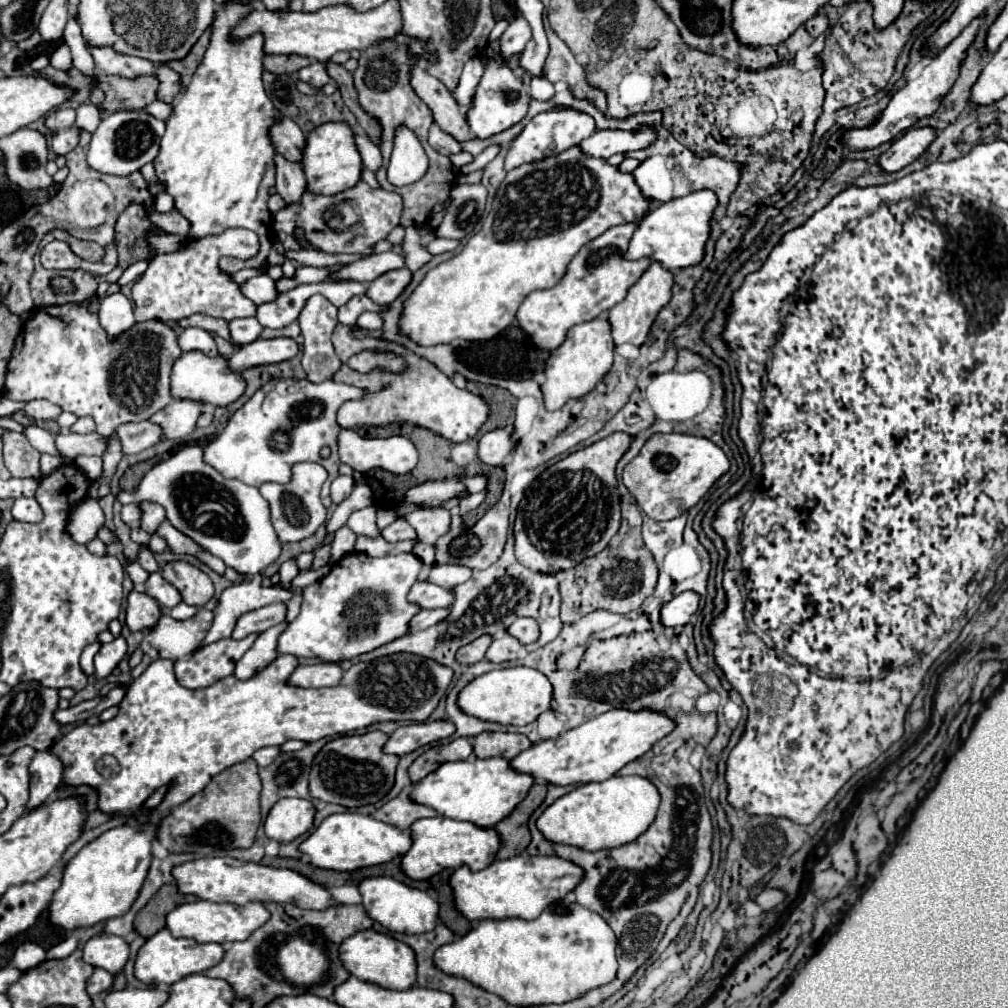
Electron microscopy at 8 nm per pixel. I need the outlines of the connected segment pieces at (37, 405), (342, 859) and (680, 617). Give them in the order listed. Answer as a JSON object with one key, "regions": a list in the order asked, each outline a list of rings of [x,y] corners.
{"regions":[[[[35,399],[35,401],[29,401],[23,409],[29,417],[33,417],[35,421],[41,421],[41,419],[57,419],[61,415],[61,407],[59,405],[53,405],[49,401],[43,401],[43,399]]],[[[337,813],[329,815],[301,845],[299,849],[309,857],[315,867],[335,871],[355,871],[361,867],[381,865],[397,855],[405,855],[413,843],[409,831],[401,831],[395,825],[377,821],[371,815],[361,813]]],[[[683,591],[675,595],[669,603],[663,605],[661,609],[661,623],[665,627],[679,627],[685,625],[691,615],[699,609],[699,593],[695,591]]]]}

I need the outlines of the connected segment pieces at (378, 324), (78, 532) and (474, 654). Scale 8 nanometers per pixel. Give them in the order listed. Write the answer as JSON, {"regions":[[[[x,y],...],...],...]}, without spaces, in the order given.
{"regions":[[[[364,312],[358,319],[357,325],[367,330],[378,330],[383,326],[383,320],[379,313]]],[[[85,499],[77,509],[73,509],[73,517],[69,517],[69,535],[77,543],[87,543],[97,535],[97,529],[103,525],[105,517],[95,499]]],[[[481,635],[479,639],[471,641],[469,645],[463,645],[457,651],[457,661],[463,663],[463,665],[473,665],[477,661],[483,661],[485,659],[485,653],[489,649],[489,641],[493,641],[491,635]]]]}

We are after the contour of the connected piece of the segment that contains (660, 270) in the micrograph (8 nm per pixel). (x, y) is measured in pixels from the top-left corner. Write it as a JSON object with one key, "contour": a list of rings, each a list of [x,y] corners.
{"contour":[[[653,261],[651,267],[643,273],[643,277],[629,289],[627,297],[617,303],[611,311],[609,311],[609,323],[613,327],[613,339],[615,345],[621,343],[633,343],[635,347],[641,347],[647,341],[647,335],[657,319],[657,313],[671,301],[671,289],[673,289],[673,273],[667,271],[665,267],[661,267],[659,261]]]}

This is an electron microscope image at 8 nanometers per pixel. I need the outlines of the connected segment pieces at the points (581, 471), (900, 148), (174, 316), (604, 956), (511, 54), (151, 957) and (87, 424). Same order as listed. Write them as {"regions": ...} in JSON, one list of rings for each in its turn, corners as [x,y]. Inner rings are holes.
{"regions":[[[[613,433],[545,469],[525,491],[515,519],[515,557],[531,571],[557,573],[601,553],[621,523],[615,465],[633,437]],[[591,473],[597,479],[591,479]]],[[[919,127],[919,129],[907,129],[903,137],[895,139],[891,147],[877,159],[879,165],[885,171],[899,171],[905,165],[913,163],[925,149],[935,141],[937,129],[933,127]]],[[[227,229],[219,235],[201,237],[197,241],[189,239],[181,249],[171,253],[159,253],[149,261],[147,271],[135,281],[131,297],[135,301],[135,321],[157,319],[163,323],[189,317],[193,313],[221,317],[225,321],[255,317],[257,305],[241,293],[241,285],[231,281],[231,275],[225,273],[217,261],[223,255],[251,259],[259,251],[259,239],[249,229]]],[[[553,903],[551,907],[543,909],[537,919],[531,921],[519,917],[483,919],[467,935],[439,947],[433,961],[441,971],[463,977],[485,991],[497,993],[511,1005],[531,1007],[547,1003],[565,1003],[587,993],[589,989],[613,981],[617,971],[615,947],[615,933],[599,913],[593,913],[591,909],[585,909],[577,903]]],[[[517,15],[499,39],[501,39],[501,55],[503,58],[517,61],[523,53],[525,45],[531,39],[531,29],[529,29],[529,23],[525,21],[525,17]]],[[[161,929],[157,935],[149,937],[145,945],[139,949],[135,961],[135,977],[145,985],[159,985],[159,983],[171,985],[185,975],[207,971],[221,959],[223,959],[223,947],[219,943],[197,943],[193,939],[173,937],[169,929]]],[[[81,417],[81,419],[77,419],[77,423],[69,431],[71,433],[81,433],[81,435],[93,433],[95,431],[95,421],[91,417]]]]}

